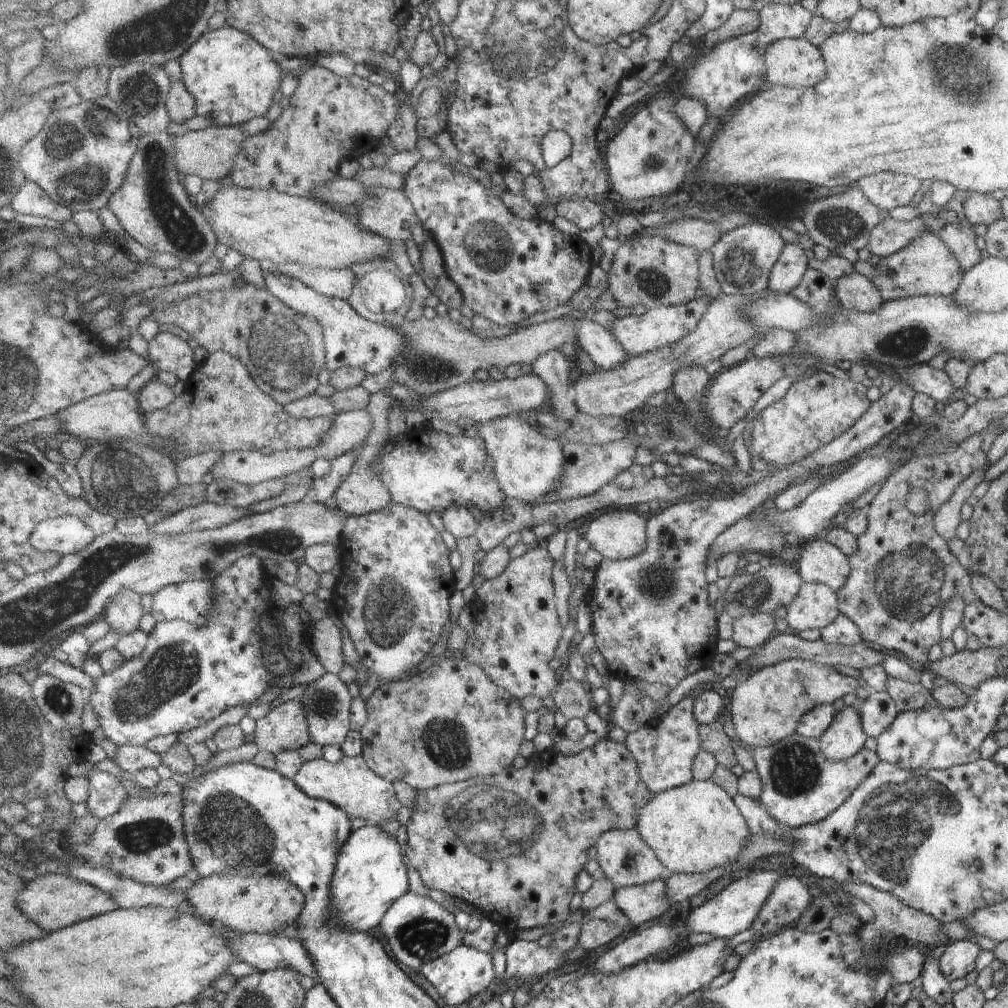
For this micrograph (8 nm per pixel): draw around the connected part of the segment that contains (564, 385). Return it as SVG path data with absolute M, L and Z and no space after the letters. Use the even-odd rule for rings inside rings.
M549 350L539 356L533 364L533 373L549 384L551 396L547 409L555 412L557 418L573 423L578 409L573 402L572 381L575 378L575 365L562 350Z

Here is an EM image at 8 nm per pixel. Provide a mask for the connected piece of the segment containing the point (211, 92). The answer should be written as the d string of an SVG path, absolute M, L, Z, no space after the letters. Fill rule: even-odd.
M228 24L217 30L205 32L205 35L181 56L180 64L183 70L182 82L197 100L197 115L210 119L210 125L214 126L237 126L257 116L265 117L273 106L275 92L280 91L285 74L289 76L290 73L285 68L281 69L273 60L270 50L261 46L251 34L241 32Z

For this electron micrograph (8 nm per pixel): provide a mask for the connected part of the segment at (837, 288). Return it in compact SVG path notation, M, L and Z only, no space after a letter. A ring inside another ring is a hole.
M855 271L831 284L838 305L851 312L875 312L884 303L879 290Z

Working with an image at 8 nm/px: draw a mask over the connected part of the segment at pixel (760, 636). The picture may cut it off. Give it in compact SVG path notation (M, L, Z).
M743 615L733 619L733 634L730 640L736 646L755 650L765 644L774 631L771 615Z

